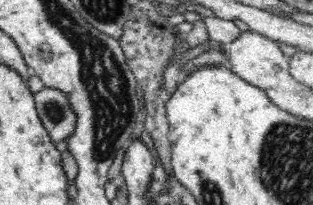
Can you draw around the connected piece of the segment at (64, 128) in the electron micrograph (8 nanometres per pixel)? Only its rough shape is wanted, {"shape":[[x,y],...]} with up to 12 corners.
{"shape":[[34,93],[39,118],[53,141],[66,141],[77,112],[66,93]]}

